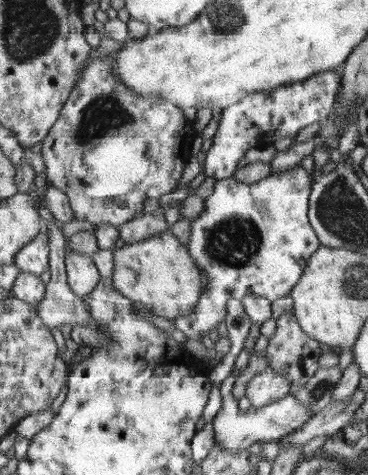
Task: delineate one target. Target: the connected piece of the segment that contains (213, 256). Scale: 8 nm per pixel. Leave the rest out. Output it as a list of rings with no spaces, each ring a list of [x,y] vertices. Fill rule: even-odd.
[[[301,165],[273,173],[253,184],[241,183],[237,176],[219,180],[215,193],[207,198],[205,211],[192,223],[188,247],[199,270],[208,277],[208,290],[203,290],[198,306],[191,315],[174,320],[176,329],[184,332],[187,339],[202,341],[203,334],[209,334],[213,329],[218,329],[221,323],[227,322],[232,299],[243,300],[249,295],[257,295],[273,302],[294,289],[311,256],[321,246],[309,225],[310,219],[307,219],[309,191],[312,191],[311,177]]]

